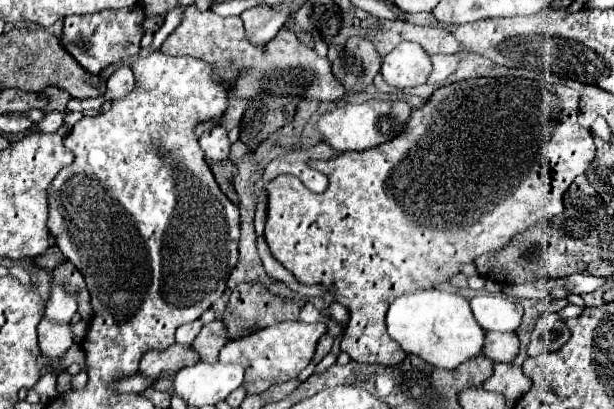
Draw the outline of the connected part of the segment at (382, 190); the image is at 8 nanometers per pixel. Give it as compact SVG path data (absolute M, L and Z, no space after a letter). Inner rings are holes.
M479 77L479 79L467 79L459 81L453 85L445 85L433 93L433 97L417 111L411 113L411 119L407 123L407 129L395 137L389 143L383 143L373 149L365 151L347 151L341 153L333 161L319 161L313 163L311 159L307 161L311 169L321 171L329 177L329 187L325 193L311 193L295 175L279 175L267 185L267 195L269 195L269 215L265 221L265 241L271 249L271 255L295 275L299 283L305 285L327 285L335 299L343 303L349 309L349 323L345 327L345 335L341 339L341 351L349 353L351 359L361 361L361 363L377 363L377 365L397 365L401 359L405 359L405 351L389 337L385 329L385 313L389 305L405 293L417 291L417 289L429 289L435 283L447 281L451 275L459 273L459 267L463 263L471 263L475 257L489 253L489 251L499 251L505 247L511 237L519 231L525 231L527 227L549 219L557 213L563 211L563 193L567 187L573 183L573 179L589 167L589 163L595 157L595 143L593 135L589 129L581 127L577 123L579 115L579 93L571 87L565 85L551 85L551 83L541 83L541 81L529 81L529 79L515 79L515 77Z

